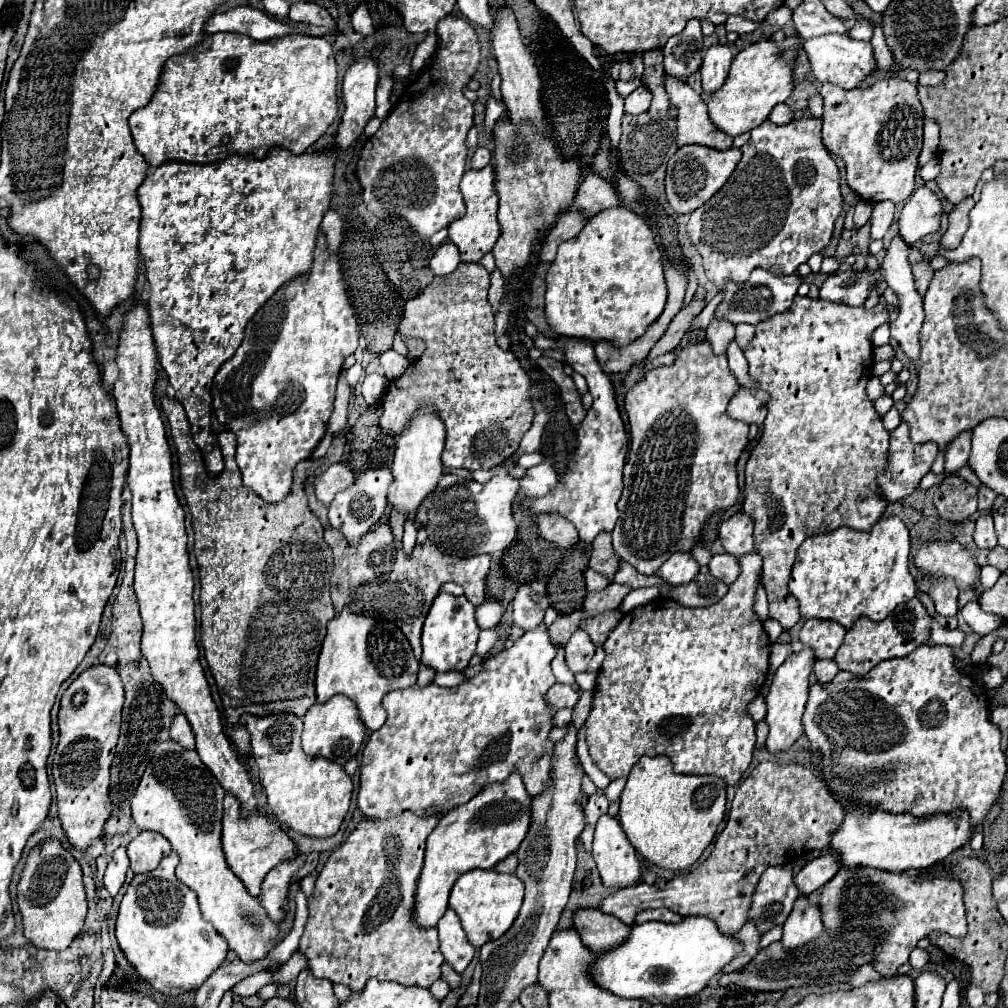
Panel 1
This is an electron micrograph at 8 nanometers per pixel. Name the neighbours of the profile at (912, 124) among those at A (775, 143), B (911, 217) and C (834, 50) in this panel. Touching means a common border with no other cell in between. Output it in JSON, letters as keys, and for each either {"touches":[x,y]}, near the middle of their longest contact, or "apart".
{"A":{"touches":[822,139]},"B":{"touches":[911,194]},"C":{"touches":[839,86]}}

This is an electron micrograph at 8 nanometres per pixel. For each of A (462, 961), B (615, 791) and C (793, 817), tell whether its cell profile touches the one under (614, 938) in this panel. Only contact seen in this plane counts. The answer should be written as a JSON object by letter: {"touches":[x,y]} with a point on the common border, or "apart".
{"A":"apart","B":"apart","C":{"touches":[614,916]}}

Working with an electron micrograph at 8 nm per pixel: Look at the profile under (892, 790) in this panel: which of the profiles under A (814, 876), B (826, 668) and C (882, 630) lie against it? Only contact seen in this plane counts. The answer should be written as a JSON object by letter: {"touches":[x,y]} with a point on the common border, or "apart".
{"A":"apart","B":{"touches":[830,681]},"C":{"touches":[882,661]}}

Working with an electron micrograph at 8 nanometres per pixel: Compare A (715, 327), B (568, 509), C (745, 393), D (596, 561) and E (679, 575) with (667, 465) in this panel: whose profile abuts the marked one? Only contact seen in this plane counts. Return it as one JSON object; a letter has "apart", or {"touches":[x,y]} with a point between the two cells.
{"A":{"touches":[711,350]},"B":{"touches":[622,484]},"C":{"touches":[730,415]},"D":{"touches":[613,548]},"E":{"touches":[669,558]}}

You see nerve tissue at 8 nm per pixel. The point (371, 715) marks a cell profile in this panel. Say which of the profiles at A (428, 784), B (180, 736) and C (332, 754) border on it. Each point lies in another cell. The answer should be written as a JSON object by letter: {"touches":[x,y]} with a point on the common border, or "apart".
{"A":{"touches":[383,706]},"B":"apart","C":{"touches":[351,701]}}

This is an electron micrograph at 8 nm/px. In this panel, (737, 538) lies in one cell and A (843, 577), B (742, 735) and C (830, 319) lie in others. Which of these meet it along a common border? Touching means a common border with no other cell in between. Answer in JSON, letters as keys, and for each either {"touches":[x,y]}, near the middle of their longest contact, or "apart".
{"A":"apart","B":{"touches":[745,553]},"C":{"touches":[752,528]}}

